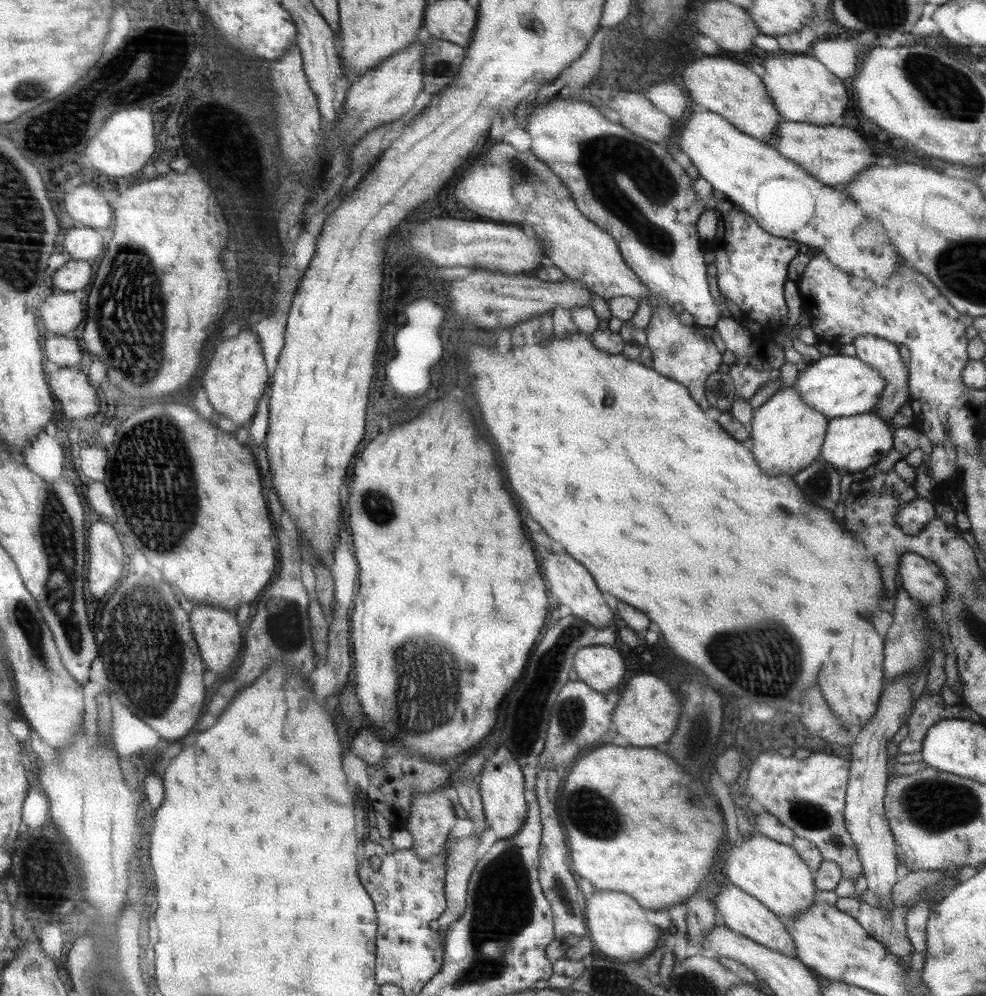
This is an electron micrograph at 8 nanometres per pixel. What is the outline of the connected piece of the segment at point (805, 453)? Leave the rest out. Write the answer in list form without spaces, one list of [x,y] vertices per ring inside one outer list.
[[[785,388],[775,392],[763,406],[759,406],[753,412],[753,422],[751,422],[751,452],[757,460],[757,466],[763,474],[779,476],[795,476],[799,470],[811,466],[813,460],[821,456],[821,446],[827,434],[829,420],[807,406],[801,396],[797,394],[797,388]]]

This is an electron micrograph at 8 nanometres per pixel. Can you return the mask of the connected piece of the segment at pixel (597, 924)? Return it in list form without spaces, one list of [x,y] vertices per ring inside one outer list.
[[[597,892],[595,898],[589,900],[589,936],[593,944],[605,956],[623,958],[623,960],[649,960],[655,954],[655,946],[659,940],[659,928],[649,922],[647,908],[633,898],[631,894],[621,892]]]

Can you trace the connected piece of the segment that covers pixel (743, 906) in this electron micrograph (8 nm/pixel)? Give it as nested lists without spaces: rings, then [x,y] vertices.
[[[727,884],[727,886],[719,888],[719,894],[715,896],[715,906],[717,906],[715,910],[717,910],[719,922],[725,924],[727,928],[731,928],[735,934],[741,934],[741,936],[757,942],[759,946],[763,946],[767,950],[779,952],[779,954],[795,960],[795,946],[793,946],[795,942],[793,942],[793,936],[787,932],[783,920],[779,916],[775,916],[767,906],[763,906],[763,902],[759,902],[751,894],[745,894],[737,886]]]

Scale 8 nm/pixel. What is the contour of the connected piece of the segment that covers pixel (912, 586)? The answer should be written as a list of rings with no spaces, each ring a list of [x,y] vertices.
[[[905,552],[899,558],[897,572],[901,576],[901,588],[905,588],[915,602],[939,606],[947,596],[947,582],[941,568],[919,554]]]

